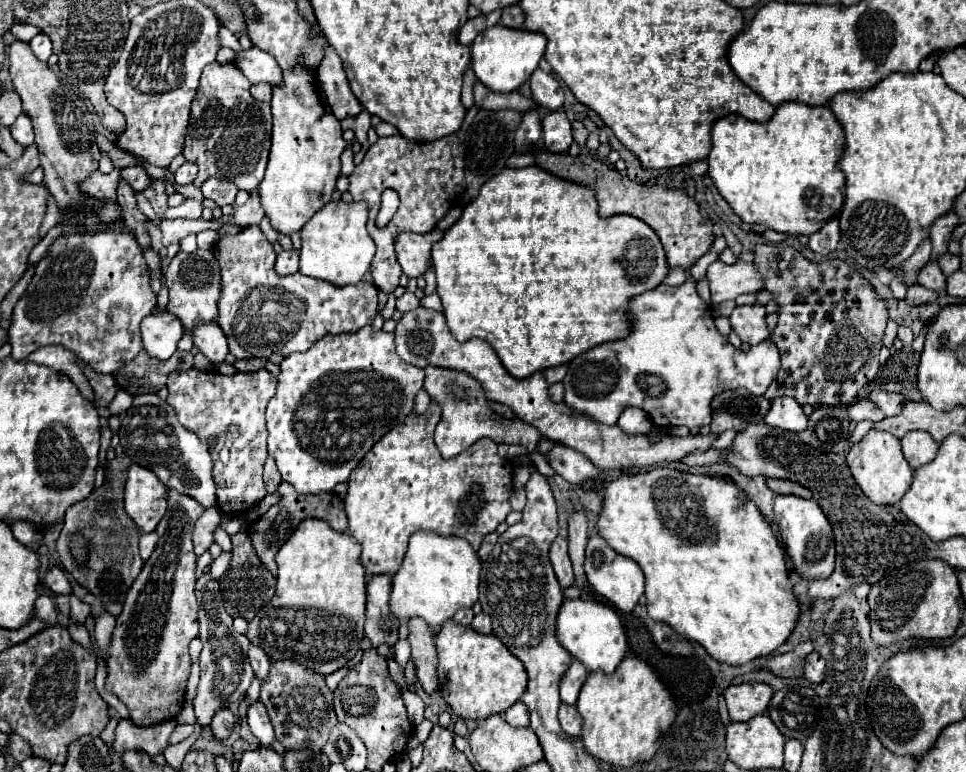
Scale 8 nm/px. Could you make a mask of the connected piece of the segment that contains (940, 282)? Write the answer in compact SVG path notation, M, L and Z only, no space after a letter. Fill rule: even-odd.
M929 262L921 272L919 272L919 284L935 290L935 292L945 292L947 286L947 276L941 272L941 268L935 262Z

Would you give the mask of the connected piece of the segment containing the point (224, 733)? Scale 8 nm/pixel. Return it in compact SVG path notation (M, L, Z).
M219 710L219 714L215 714L213 722L211 722L211 730L215 734L215 738L225 740L231 736L235 726L235 714L231 710Z

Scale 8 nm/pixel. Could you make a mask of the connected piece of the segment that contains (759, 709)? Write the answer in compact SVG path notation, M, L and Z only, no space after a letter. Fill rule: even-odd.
M761 682L733 684L725 690L727 710L733 722L747 722L749 718L763 714L773 696L771 686Z

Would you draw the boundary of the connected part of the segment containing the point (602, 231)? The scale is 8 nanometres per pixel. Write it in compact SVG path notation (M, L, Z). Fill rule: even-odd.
M527 166L527 168L505 168L495 178L487 180L479 196L465 208L463 216L445 232L443 240L437 242L433 248L433 268L437 276L437 294L443 302L443 314L447 320L449 330L455 334L459 342L467 342L471 338L481 338L493 346L497 352L501 364L507 368L507 372L513 378L527 378L535 372L543 372L551 366L559 366L565 362L571 362L575 356L605 344L609 340L619 340L631 334L631 320L629 320L629 300L657 288L663 278L669 272L667 258L663 252L663 246L657 238L657 234L635 216L611 216L601 218L597 214L597 198L593 190L587 190L587 186L577 186L575 182L567 182L563 178L557 178L549 174L547 170L539 166Z

